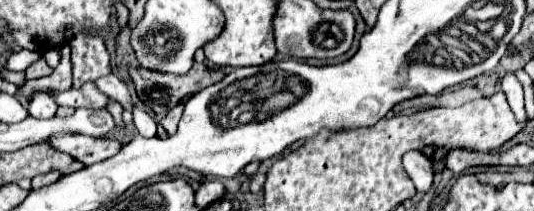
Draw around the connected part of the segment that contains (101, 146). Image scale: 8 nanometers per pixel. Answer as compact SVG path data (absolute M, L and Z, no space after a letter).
M57 134L51 138L49 144L83 162L85 166L103 162L117 154L121 148L121 142L117 138L89 138L77 134Z

